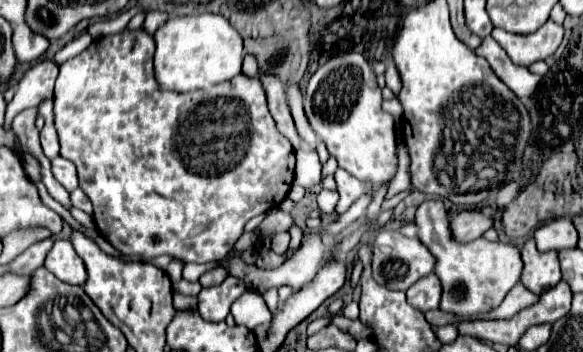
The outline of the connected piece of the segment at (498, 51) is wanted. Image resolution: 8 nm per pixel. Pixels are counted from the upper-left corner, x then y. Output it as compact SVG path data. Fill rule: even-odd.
M492 36L484 38L482 46L476 50L478 56L486 58L486 62L490 64L490 68L494 70L494 74L520 98L526 100L532 96L532 92L536 92L542 76L532 74L526 66L518 66L510 60L510 56L504 52L504 48L500 48L500 44L496 44L496 40L492 40Z

